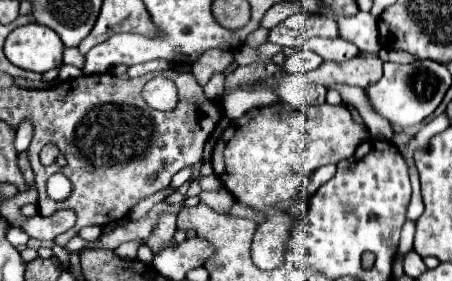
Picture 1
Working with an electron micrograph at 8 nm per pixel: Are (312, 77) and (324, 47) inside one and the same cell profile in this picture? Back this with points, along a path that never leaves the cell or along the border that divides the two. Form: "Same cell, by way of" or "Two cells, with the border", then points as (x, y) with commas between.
Two cells, with the border (323, 61), (330, 61), (333, 63), (344, 63), (348, 60), (351, 60), (352, 58), (355, 58), (359, 54), (359, 52)

